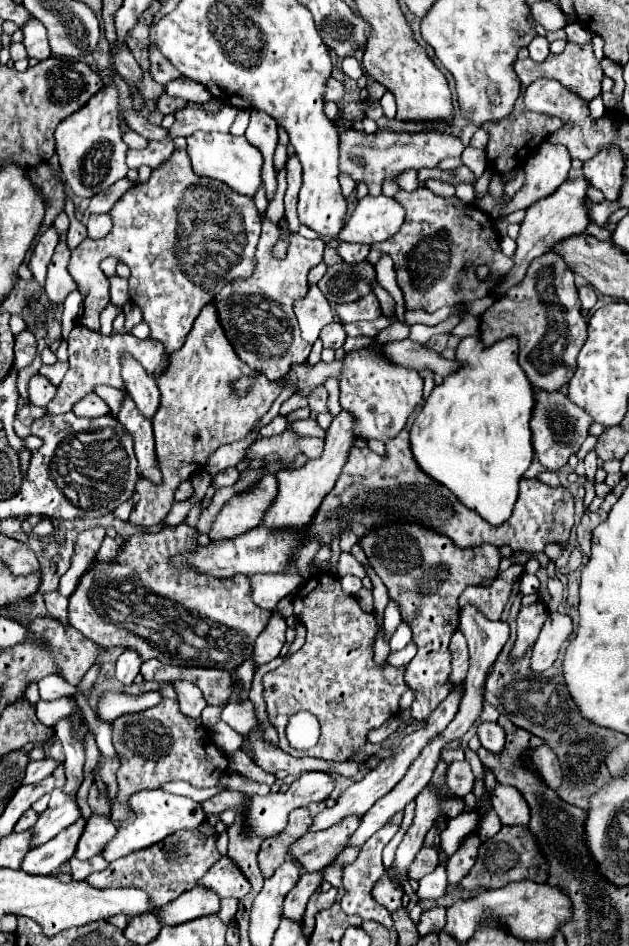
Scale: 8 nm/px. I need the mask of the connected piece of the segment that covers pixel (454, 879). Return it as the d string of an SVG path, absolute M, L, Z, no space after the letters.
M474 834L474 836L468 836L466 842L450 856L446 872L448 872L448 882L452 886L458 886L460 880L470 872L470 868L476 862L478 848L480 848L480 838L478 838L478 834Z

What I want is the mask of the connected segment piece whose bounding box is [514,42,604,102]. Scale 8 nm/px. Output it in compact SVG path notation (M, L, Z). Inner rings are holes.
M572 42L566 44L562 54L548 56L542 64L534 64L528 58L526 60L516 60L514 72L518 74L518 78L522 82L522 92L528 88L528 84L532 84L538 78L552 78L552 80L558 80L566 90L574 92L576 96L582 96L582 100L588 100L588 102L592 102L600 94L600 80L604 76L602 68L600 68L600 62L594 58L592 46L590 44L580 46L580 44L572 44Z

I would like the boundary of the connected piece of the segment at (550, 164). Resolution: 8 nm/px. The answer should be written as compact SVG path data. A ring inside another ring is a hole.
M544 142L536 154L532 154L524 162L524 186L516 192L516 196L502 208L499 218L508 216L510 212L516 212L522 208L528 208L540 198L550 196L556 192L556 188L568 178L570 170L570 154L564 146L560 144L550 144Z

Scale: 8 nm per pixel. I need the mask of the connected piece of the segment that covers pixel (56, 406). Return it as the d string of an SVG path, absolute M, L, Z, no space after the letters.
M76 326L70 334L68 334L68 372L62 380L62 386L58 386L56 392L56 400L52 400L48 404L48 414L64 414L70 412L72 404L78 402L80 398L84 398L86 394L94 392L94 386L98 384L106 384L106 386L114 386L114 388L124 388L122 376L120 376L120 356L122 354L132 354L136 356L136 360L146 368L146 372L150 376L158 376L166 364L168 364L168 356L164 356L164 348L162 344L158 344L156 340L138 340L132 334L110 334L110 336L102 336L100 332L92 332L84 326Z

